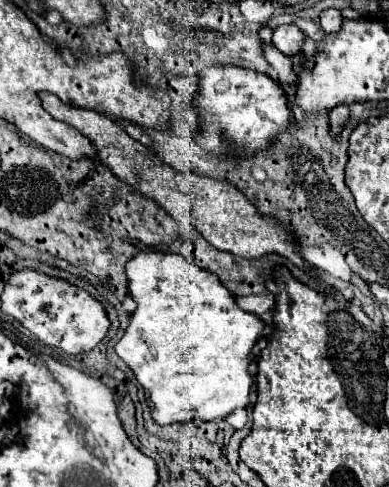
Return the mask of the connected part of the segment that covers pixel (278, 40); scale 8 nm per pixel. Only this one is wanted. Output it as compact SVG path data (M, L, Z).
M278 25L272 29L272 43L284 55L296 53L302 49L302 31L294 25Z

